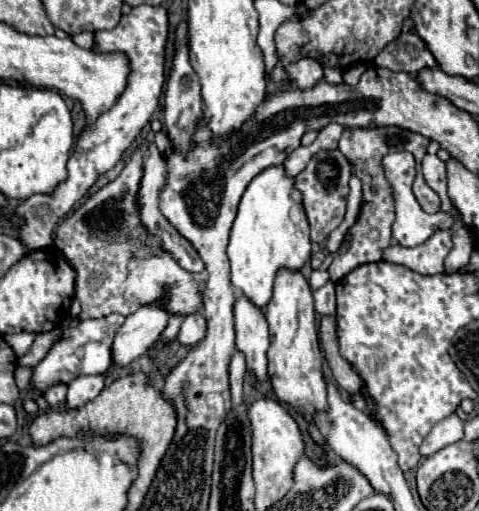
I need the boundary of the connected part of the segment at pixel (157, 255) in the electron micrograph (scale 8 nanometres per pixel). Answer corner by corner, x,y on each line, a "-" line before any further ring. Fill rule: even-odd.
135,152
113,182
95,192
81,210
57,228
55,246
81,280
81,296
77,296
75,280
75,298
81,302
81,314
75,316
71,324
77,324
79,318
105,318
113,312
133,314
139,306
149,306
159,300
165,300
163,308
173,316
187,316
203,308
203,298
193,274
185,272
169,254
159,250
161,240
145,232
137,218
135,194
137,182
141,180
141,162
141,152
-
73,218
81,218
81,226
75,226

